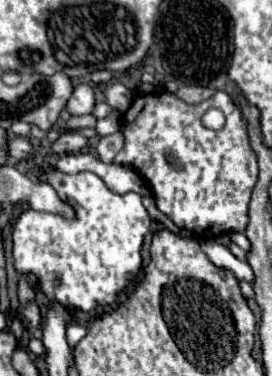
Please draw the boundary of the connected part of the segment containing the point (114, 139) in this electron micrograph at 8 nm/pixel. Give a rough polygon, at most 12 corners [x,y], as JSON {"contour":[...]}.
{"contour":[[123,132],[103,136],[97,154],[103,162],[113,162],[123,148]]}

